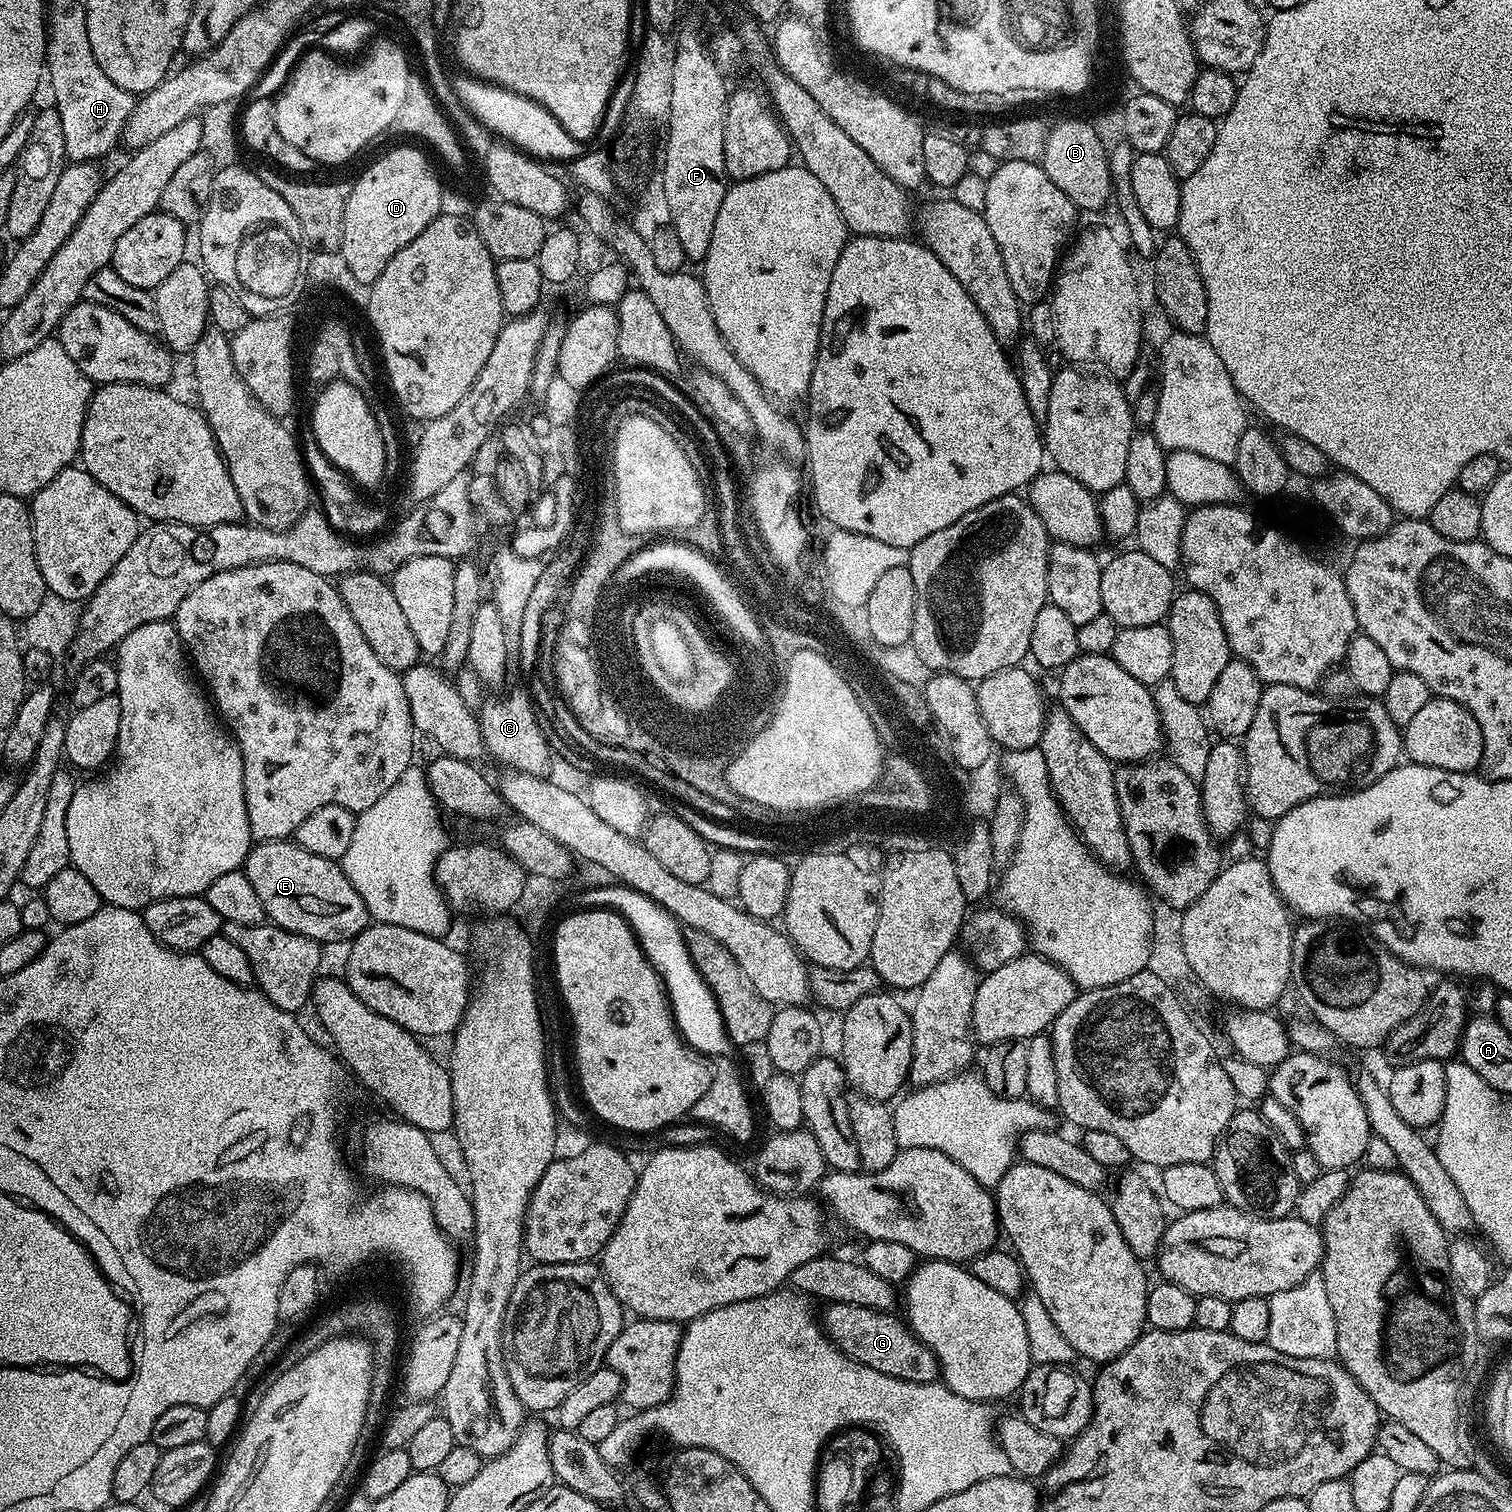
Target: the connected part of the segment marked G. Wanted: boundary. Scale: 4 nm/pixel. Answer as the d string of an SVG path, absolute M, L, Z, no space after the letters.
M828 1304L825 1309L824 1316L822 1312L824 1335L851 1360L857 1360L895 1380L935 1384L941 1379L938 1358L901 1317L899 1320L892 1312L879 1312L853 1304Z

